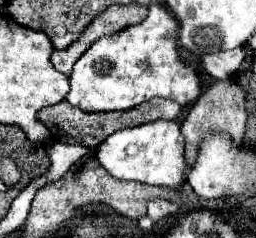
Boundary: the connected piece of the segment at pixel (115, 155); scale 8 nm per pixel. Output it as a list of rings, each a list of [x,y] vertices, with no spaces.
[[[157,120],[141,124],[137,128],[117,130],[97,146],[95,156],[101,166],[105,166],[105,170],[119,180],[137,180],[151,186],[179,190],[189,170],[183,152],[185,140],[179,132],[179,124],[173,120]]]

